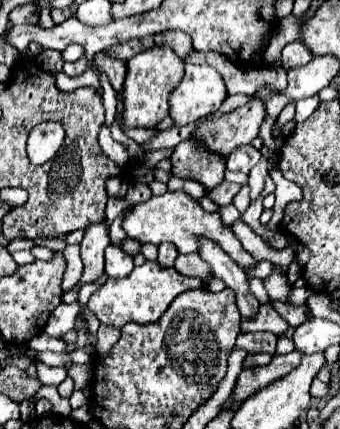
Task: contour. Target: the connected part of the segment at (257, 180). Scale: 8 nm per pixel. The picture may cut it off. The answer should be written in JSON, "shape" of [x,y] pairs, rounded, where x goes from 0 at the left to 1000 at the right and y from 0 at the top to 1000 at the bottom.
{"shape":[[[768,366],[762,378],[738,394],[729,408],[738,469],[750,469],[776,441],[776,422],[788,410],[788,396],[791,378],[779,366]]]}

